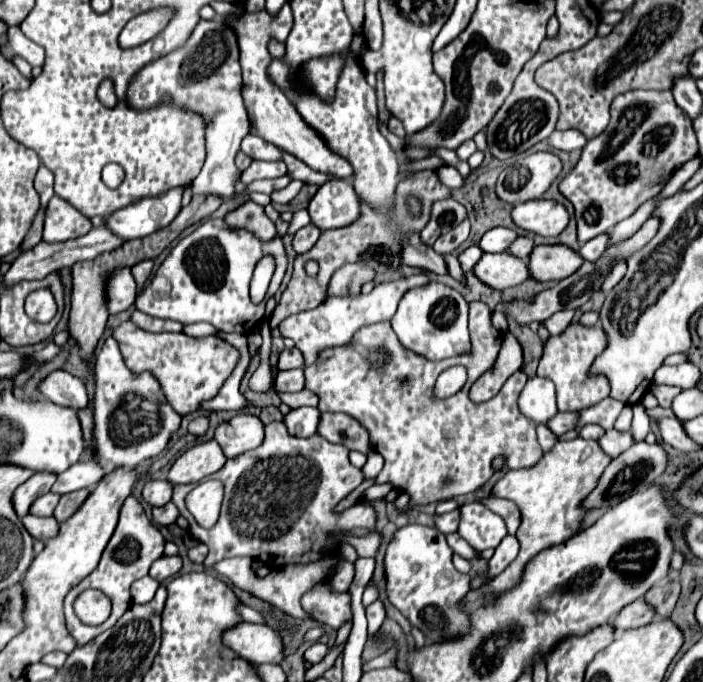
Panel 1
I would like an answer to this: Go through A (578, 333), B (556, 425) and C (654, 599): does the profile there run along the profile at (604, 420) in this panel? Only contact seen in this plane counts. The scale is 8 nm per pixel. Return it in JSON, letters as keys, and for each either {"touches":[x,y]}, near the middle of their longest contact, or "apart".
{"A":{"touches":[593,405]},"B":{"touches":[576,421]},"C":"apart"}

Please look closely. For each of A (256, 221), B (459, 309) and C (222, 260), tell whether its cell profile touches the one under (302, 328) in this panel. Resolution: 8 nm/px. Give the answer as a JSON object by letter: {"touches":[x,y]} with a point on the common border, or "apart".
{"A":"apart","B":{"touches":[403,295]},"C":"apart"}

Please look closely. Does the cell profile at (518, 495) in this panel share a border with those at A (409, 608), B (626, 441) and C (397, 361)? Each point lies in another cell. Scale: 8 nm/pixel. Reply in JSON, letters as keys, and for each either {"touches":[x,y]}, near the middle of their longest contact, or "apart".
{"A":{"touches":[463,598]},"B":{"touches":[603,450]},"C":{"touches":[526,467]}}

